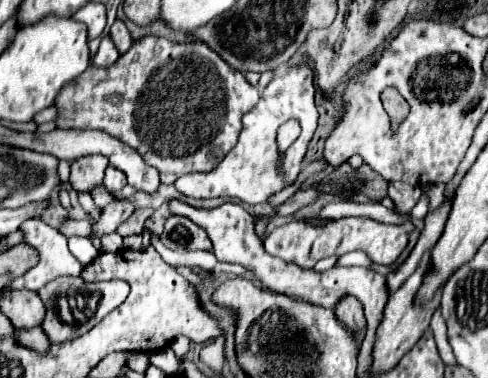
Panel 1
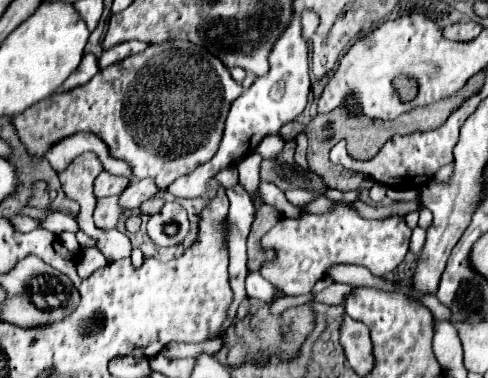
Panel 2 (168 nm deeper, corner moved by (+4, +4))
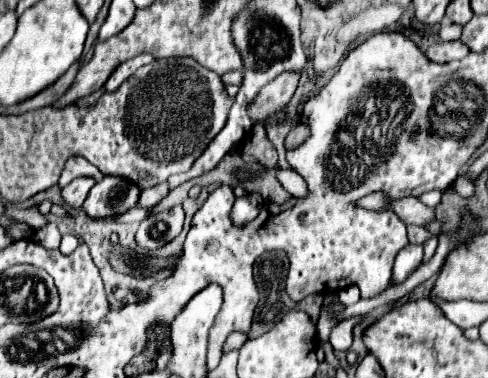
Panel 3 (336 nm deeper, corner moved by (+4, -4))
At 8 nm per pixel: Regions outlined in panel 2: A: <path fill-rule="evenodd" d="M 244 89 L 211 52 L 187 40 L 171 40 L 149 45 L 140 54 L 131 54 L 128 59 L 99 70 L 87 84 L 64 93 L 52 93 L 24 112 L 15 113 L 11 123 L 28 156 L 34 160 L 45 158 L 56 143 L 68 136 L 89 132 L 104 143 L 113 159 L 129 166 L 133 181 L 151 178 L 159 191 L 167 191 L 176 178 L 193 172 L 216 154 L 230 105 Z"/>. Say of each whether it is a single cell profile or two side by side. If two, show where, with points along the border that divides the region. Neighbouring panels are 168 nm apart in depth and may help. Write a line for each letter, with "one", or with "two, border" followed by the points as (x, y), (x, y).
A: one

